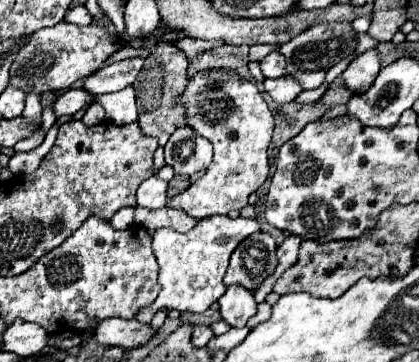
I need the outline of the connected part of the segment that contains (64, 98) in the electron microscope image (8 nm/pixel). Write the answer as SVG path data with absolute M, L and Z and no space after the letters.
M68 90L56 96L56 100L52 102L52 112L56 114L56 118L60 116L74 116L80 108L88 106L90 102L94 102L92 94L86 90Z

